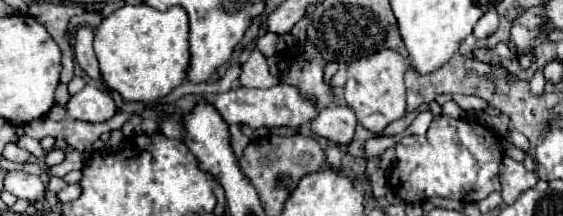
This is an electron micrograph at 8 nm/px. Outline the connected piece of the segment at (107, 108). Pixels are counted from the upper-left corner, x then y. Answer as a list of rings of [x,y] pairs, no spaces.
[[[86,85],[80,93],[72,95],[66,111],[74,119],[90,121],[90,123],[104,123],[114,117],[116,105],[114,99],[96,85]]]

